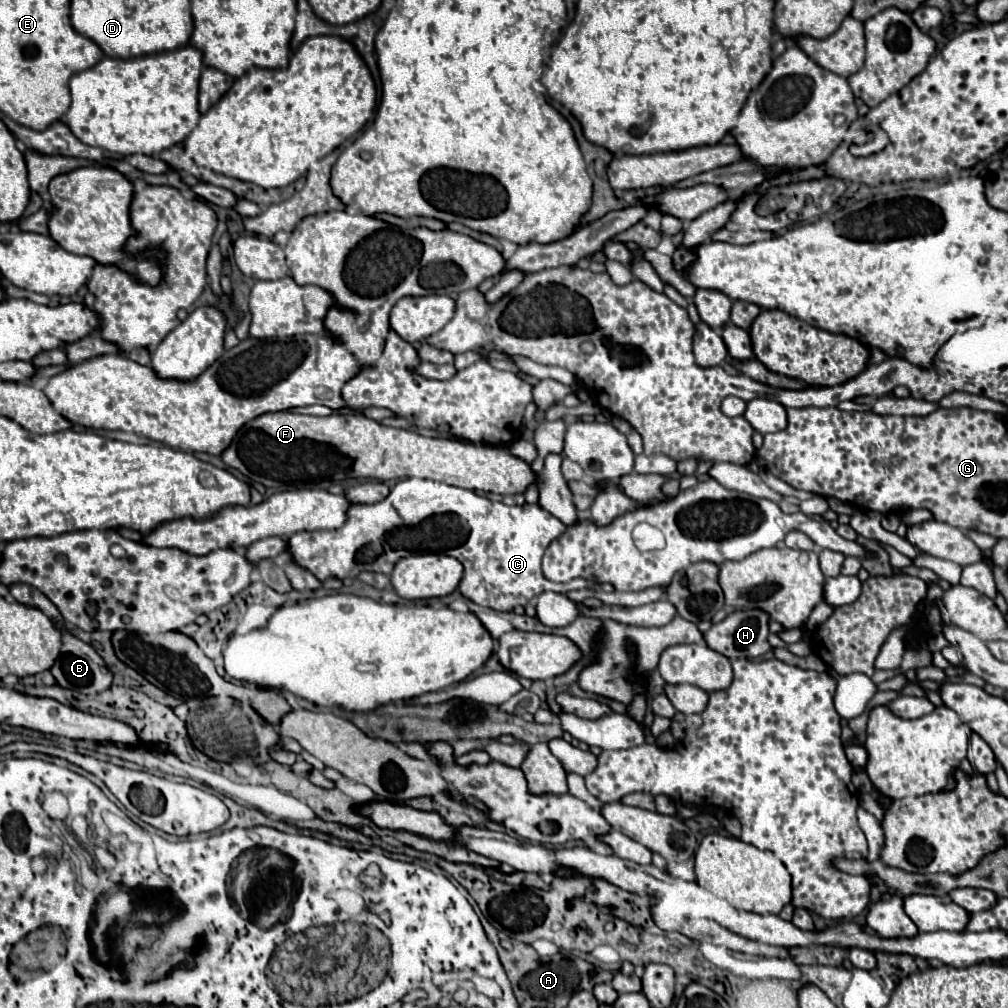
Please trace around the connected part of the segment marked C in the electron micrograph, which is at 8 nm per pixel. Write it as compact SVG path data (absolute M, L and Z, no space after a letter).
M404 479L398 481L390 495L374 505L352 505L348 511L348 521L334 531L302 531L294 533L286 539L286 551L292 555L292 561L304 569L308 569L320 581L330 577L336 579L358 579L362 571L374 571L390 575L394 565L406 557L416 553L444 553L456 557L464 565L464 577L460 581L460 593L484 607L496 611L512 611L516 605L528 605L528 601L542 591L568 593L572 589L584 589L584 579L572 579L570 583L554 583L542 575L540 561L550 545L566 525L558 521L554 515L546 513L540 505L504 505L498 501L490 501L484 495L474 491L466 491L460 487L452 487L438 481L428 479Z

